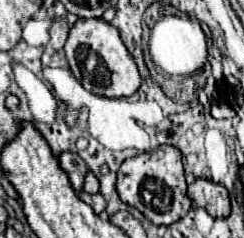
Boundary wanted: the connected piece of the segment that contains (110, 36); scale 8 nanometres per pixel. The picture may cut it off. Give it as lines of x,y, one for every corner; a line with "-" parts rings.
77,19
65,41
65,57
73,77
79,79
81,85
93,95
129,97
141,85
137,65
123,45
119,31
103,19

